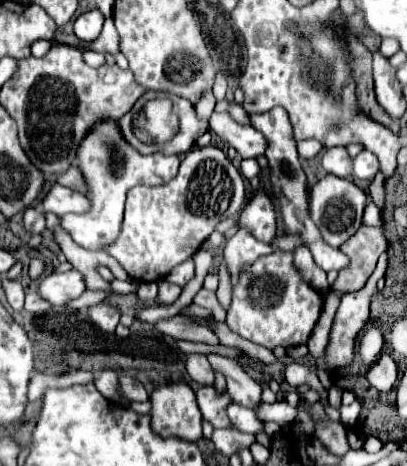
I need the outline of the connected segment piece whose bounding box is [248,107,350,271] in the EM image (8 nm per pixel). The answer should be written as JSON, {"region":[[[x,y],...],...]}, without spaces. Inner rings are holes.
{"region":[[[274,107],[266,113],[254,113],[248,115],[250,117],[250,125],[254,129],[258,129],[266,141],[266,159],[268,159],[268,167],[270,167],[270,185],[272,185],[272,193],[280,203],[280,211],[282,211],[282,219],[284,219],[284,227],[288,235],[298,235],[302,239],[302,243],[312,251],[316,265],[320,265],[324,271],[340,271],[344,267],[348,267],[350,259],[340,251],[330,247],[324,237],[320,235],[316,223],[310,219],[310,189],[308,189],[308,179],[306,173],[302,169],[298,151],[296,151],[296,143],[292,137],[292,125],[290,119],[286,115],[286,109],[282,107]]]}

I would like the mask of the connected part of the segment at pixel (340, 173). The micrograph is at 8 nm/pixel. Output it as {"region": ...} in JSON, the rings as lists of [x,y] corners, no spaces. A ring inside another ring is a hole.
{"region":[[[332,147],[332,149],[324,149],[320,165],[326,173],[332,173],[336,177],[350,177],[350,155],[346,153],[344,147]]]}

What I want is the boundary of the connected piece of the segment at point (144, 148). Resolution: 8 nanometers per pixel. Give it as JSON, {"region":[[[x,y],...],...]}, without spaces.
{"region":[[[168,93],[168,99],[172,101],[172,105],[174,105],[174,113],[178,115],[178,131],[176,131],[176,135],[174,135],[170,141],[166,141],[166,143],[150,143],[150,145],[142,143],[140,139],[136,139],[136,137],[130,133],[130,129],[128,129],[128,127],[124,127],[124,119],[128,119],[128,115],[120,119],[122,133],[126,135],[126,139],[130,139],[130,145],[132,145],[132,147],[136,147],[142,155],[148,155],[148,153],[154,153],[154,151],[162,151],[164,155],[184,155],[184,153],[188,153],[188,151],[196,145],[198,137],[200,137],[200,135],[204,135],[204,133],[208,131],[208,121],[202,121],[202,119],[196,115],[194,103],[190,103],[190,101],[188,101],[188,99],[184,99],[184,97],[176,97],[176,95],[172,95],[172,93]]]}

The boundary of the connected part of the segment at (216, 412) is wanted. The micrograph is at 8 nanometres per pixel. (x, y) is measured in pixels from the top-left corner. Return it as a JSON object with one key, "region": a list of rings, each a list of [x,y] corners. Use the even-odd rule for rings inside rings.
{"region":[[[202,385],[196,391],[198,397],[198,407],[202,411],[202,417],[214,427],[214,429],[226,429],[226,427],[234,427],[226,415],[228,405],[232,405],[232,397],[228,391],[218,393],[214,387]]]}

